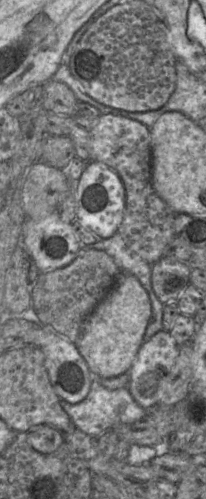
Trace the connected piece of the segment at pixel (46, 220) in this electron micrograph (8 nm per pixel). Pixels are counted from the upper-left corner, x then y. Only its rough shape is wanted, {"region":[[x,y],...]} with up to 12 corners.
{"region":[[58,213],[27,217],[22,247],[41,272],[83,249]]}

